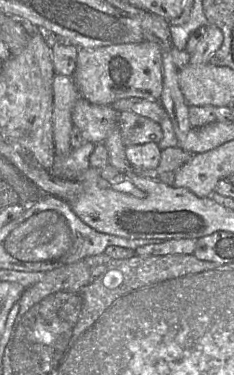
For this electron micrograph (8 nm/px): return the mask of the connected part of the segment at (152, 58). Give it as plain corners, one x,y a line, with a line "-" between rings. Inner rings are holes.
151,41
126,43
96,48
82,48
78,52
72,79
83,98
96,105
112,105
124,98
160,100
163,91
161,47

